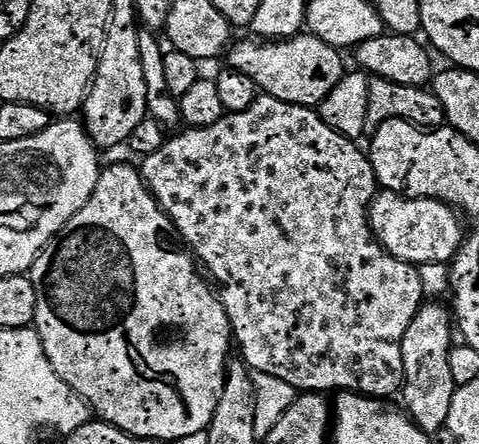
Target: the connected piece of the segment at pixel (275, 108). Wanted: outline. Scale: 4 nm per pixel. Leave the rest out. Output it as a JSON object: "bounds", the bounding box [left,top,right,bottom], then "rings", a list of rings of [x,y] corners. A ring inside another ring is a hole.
{"bounds":[140,96,426,400],"rings":[[[268,96],[258,97],[257,102],[247,108],[247,112],[226,113],[225,117],[211,124],[211,128],[185,128],[182,131],[182,134],[177,134],[174,138],[172,135],[166,140],[157,152],[140,159],[141,179],[149,185],[149,190],[165,215],[175,224],[184,245],[215,283],[229,317],[229,325],[233,328],[236,349],[237,346],[241,349],[240,357],[245,365],[250,371],[275,376],[275,380],[283,380],[283,384],[291,384],[299,392],[356,392],[382,400],[393,396],[389,394],[396,390],[398,393],[405,380],[401,341],[411,320],[426,301],[425,286],[421,283],[422,271],[412,262],[391,256],[373,233],[371,207],[373,199],[379,193],[379,183],[373,165],[369,163],[368,153],[362,147],[360,150],[354,139],[344,138],[339,132],[323,124],[316,109],[287,104]]]}

